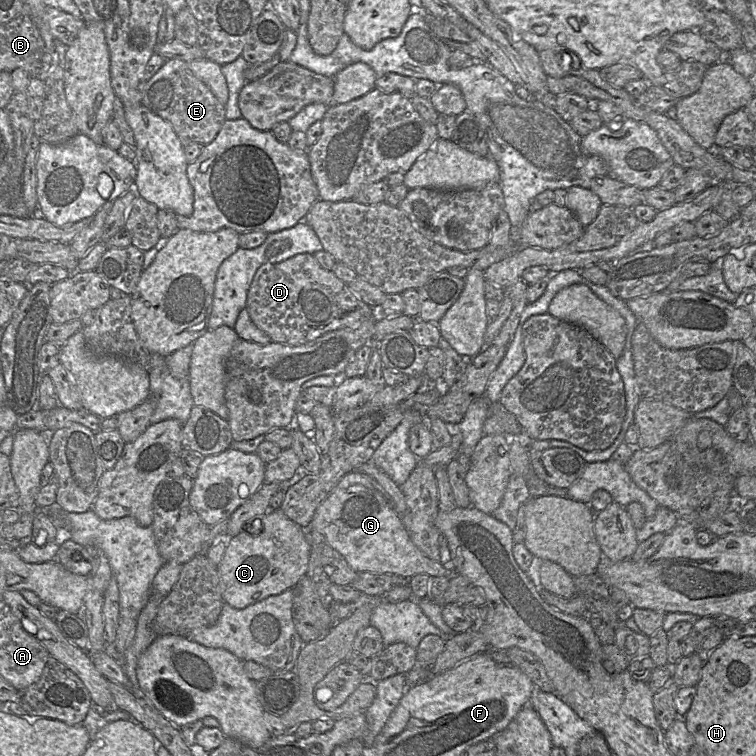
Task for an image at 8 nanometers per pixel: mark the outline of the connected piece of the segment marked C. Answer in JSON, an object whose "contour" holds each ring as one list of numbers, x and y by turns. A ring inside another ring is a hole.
{"contour":[[280,508,255,518,263,523,262,531,251,534,243,529,232,537,218,565,222,597,237,609,292,589,308,571,311,545,305,528,288,518]]}

